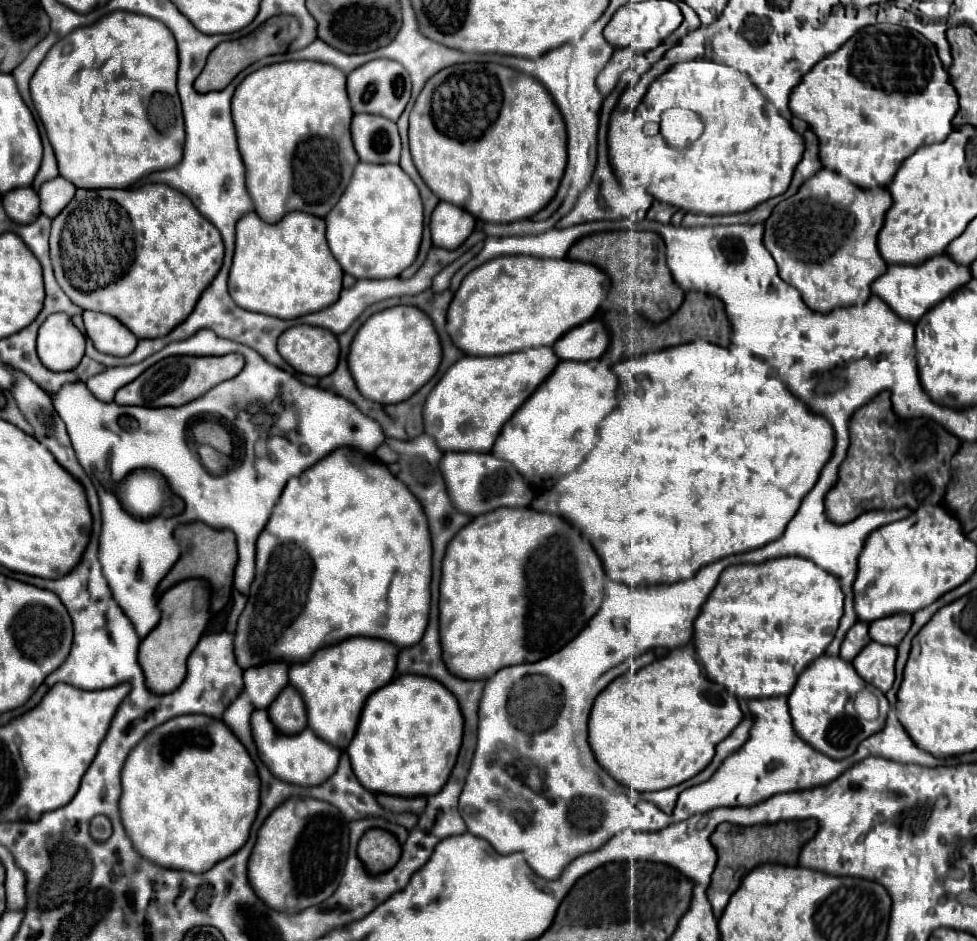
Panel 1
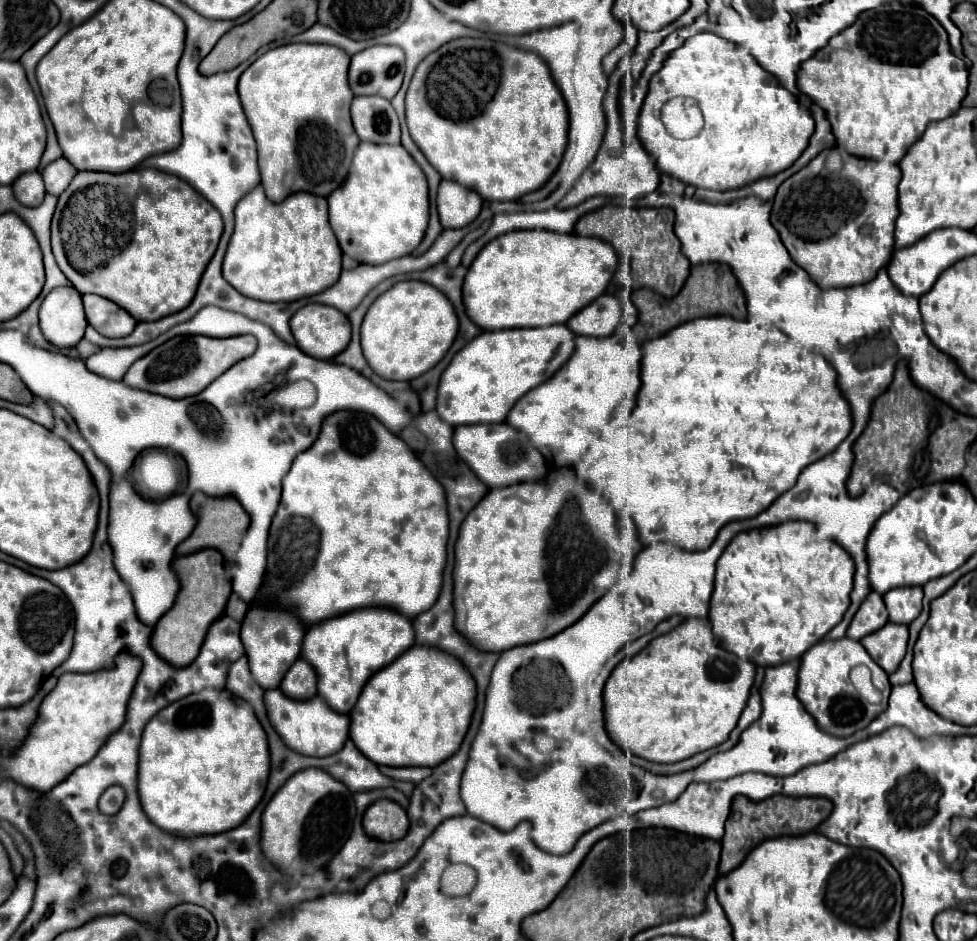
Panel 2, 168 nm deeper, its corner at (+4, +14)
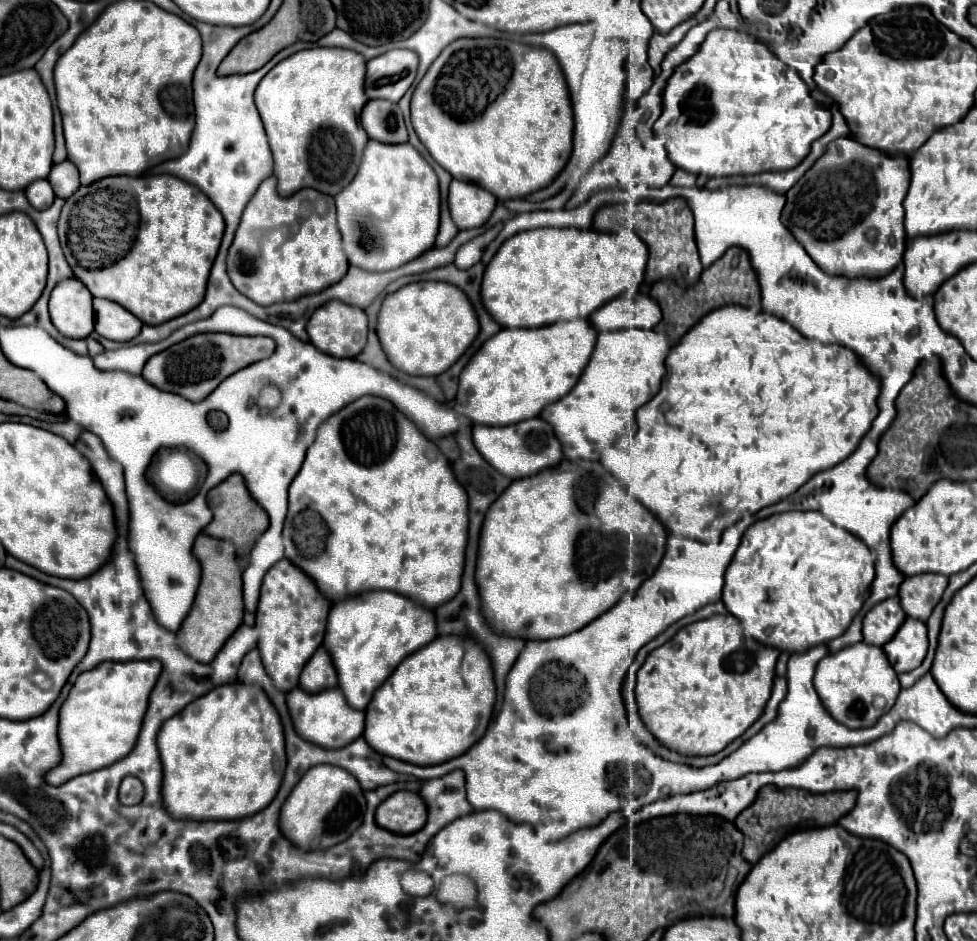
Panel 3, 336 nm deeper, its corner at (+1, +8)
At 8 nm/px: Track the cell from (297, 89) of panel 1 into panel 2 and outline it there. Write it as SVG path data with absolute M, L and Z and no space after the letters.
M285 44L259 56L239 78L239 100L257 144L257 162L265 194L273 202L285 200L293 192L313 192L329 196L347 176L359 138L353 130L349 106L353 92L347 82L351 56L327 44Z

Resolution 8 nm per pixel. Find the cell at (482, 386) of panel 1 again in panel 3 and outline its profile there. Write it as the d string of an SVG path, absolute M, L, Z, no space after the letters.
M588 318L532 330L502 328L484 342L462 370L454 404L456 412L474 424L488 426L508 426L540 416L548 404L560 400L578 382L592 356L596 336L598 332L588 326Z

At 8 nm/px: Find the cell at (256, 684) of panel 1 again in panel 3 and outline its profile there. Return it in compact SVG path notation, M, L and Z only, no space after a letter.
M288 560L274 564L262 582L262 594L256 612L258 650L268 676L280 690L294 690L306 662L312 658L316 648L324 642L324 630L332 602L316 590L312 578L308 578L298 566Z

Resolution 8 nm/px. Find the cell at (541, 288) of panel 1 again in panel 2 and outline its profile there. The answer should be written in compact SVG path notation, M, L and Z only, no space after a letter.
M545 230L507 232L491 240L471 262L463 282L463 306L471 322L483 332L565 324L573 314L577 314L581 308L585 308L605 292L617 266L619 256L615 248L603 240L573 234L555 234Z

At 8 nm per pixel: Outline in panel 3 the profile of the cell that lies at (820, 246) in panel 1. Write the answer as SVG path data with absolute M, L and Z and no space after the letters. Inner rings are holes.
M852 136L838 138L828 144L824 156L786 192L786 206L782 210L784 226L796 236L810 258L826 274L844 274L848 278L858 276L884 276L892 272L904 256L906 232L904 232L904 196L910 184L910 166L906 154L884 154L856 142ZM876 230L876 238L868 240L866 232Z

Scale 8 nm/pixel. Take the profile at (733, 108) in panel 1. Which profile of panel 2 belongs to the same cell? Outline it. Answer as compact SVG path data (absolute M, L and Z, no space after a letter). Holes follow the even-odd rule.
M709 32L689 38L681 48L669 54L663 68L649 82L649 92L643 100L637 120L637 136L643 148L655 158L655 166L659 172L687 186L719 192L735 190L787 170L807 148L813 128L815 122L811 118L811 112L805 106L801 106L793 94L781 88L779 82L773 80L773 76L765 72L747 50ZM671 96L691 96L699 100L699 108L705 118L705 130L699 138L675 140L667 136L657 112L663 106L663 102Z

